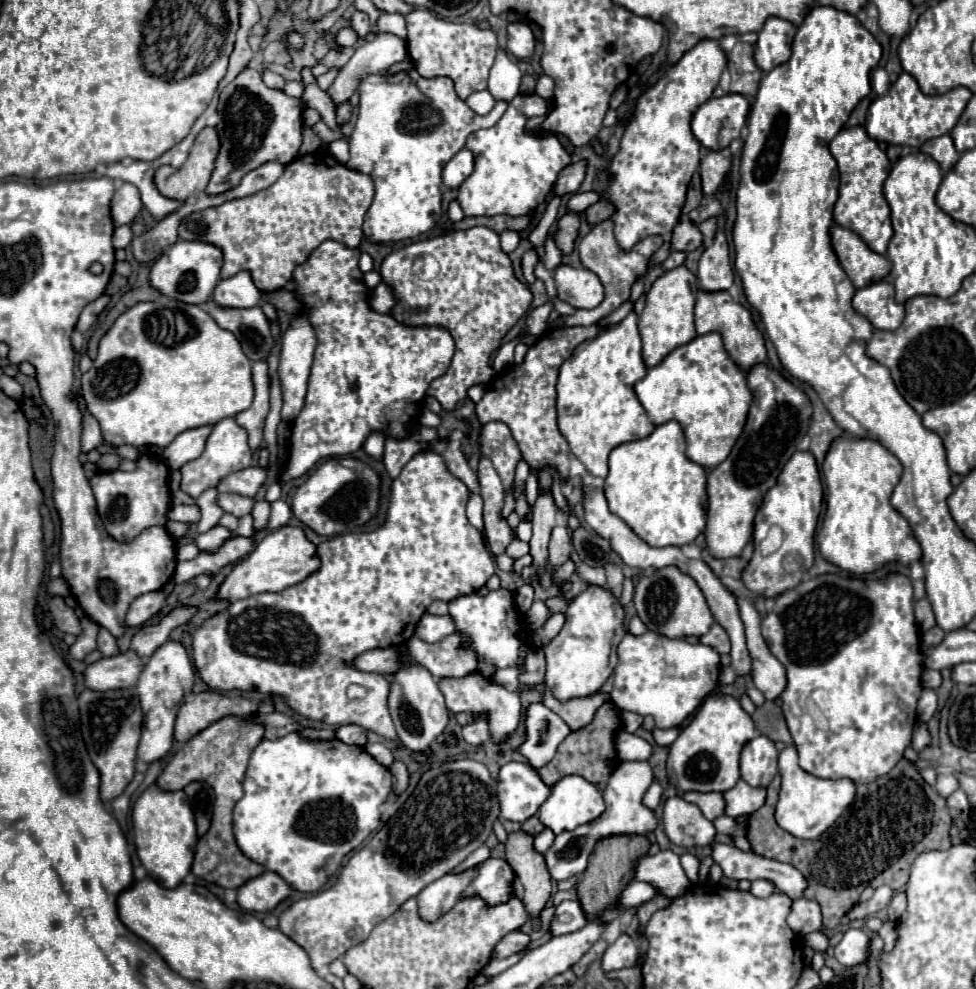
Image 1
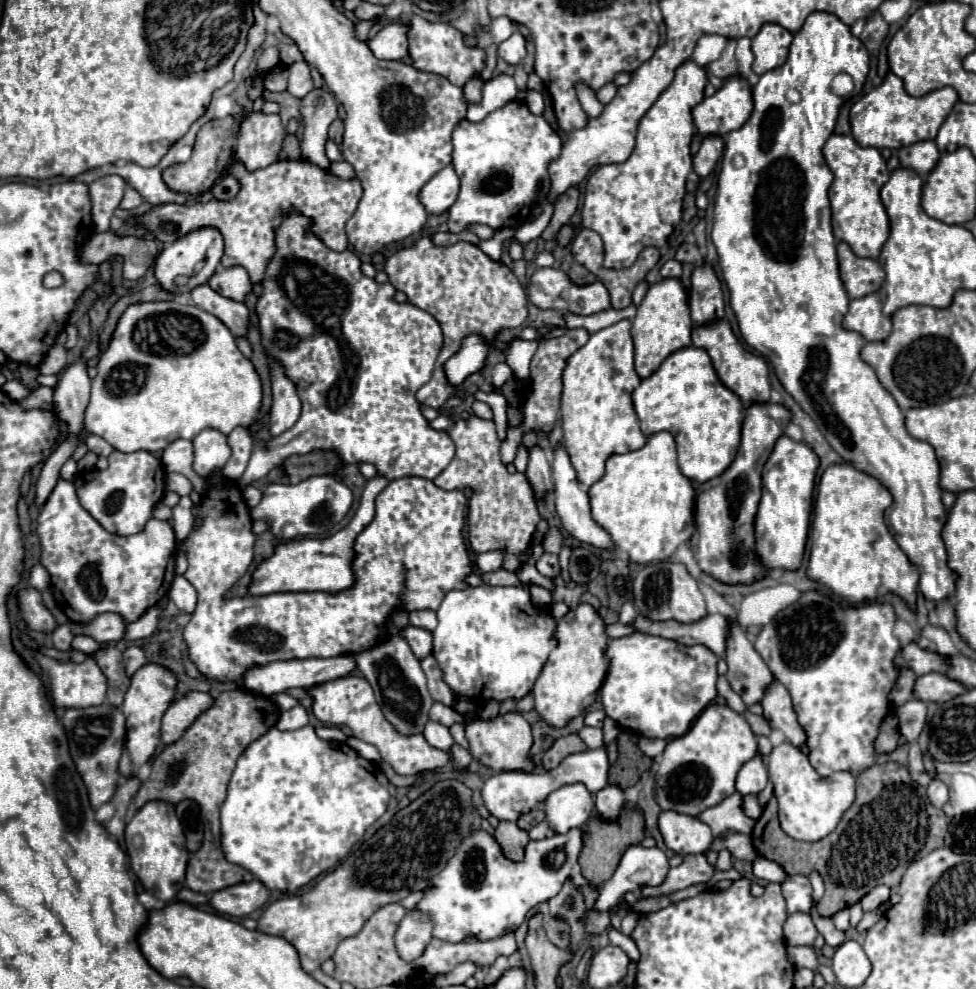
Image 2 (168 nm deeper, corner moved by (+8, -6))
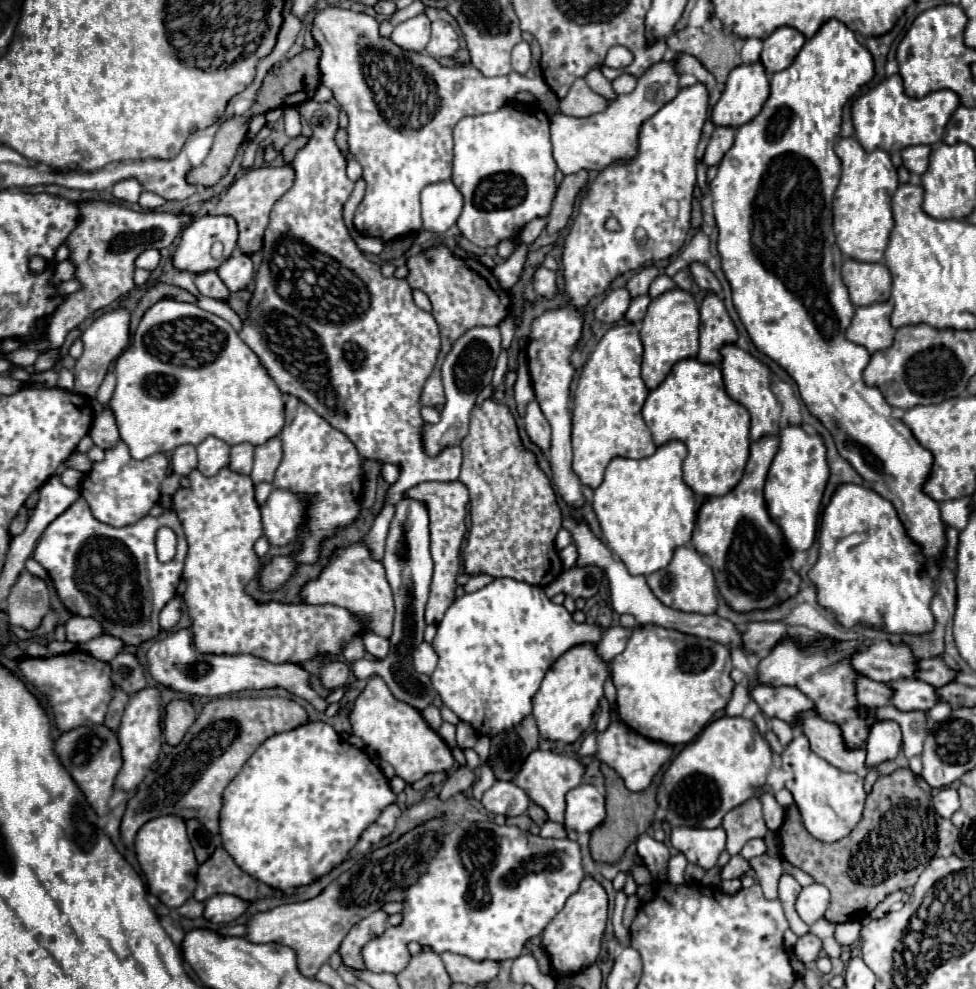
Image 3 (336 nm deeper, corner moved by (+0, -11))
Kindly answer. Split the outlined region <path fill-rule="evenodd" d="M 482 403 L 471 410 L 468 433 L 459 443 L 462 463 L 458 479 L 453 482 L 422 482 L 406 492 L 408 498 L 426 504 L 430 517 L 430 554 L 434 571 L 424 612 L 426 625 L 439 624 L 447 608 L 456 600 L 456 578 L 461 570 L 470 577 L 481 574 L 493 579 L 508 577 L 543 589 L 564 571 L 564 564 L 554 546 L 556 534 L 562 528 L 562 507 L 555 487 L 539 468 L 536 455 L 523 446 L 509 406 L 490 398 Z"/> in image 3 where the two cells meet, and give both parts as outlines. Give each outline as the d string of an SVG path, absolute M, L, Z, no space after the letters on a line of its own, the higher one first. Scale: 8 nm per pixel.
M490 398L482 403L471 410L468 433L459 443L462 463L458 479L468 488L470 496L468 531L461 553L462 570L470 577L481 574L493 579L508 577L544 589L564 571L564 564L554 546L556 534L562 528L559 496L551 479L539 468L536 455L523 446L509 406Z
M459 479L453 482L427 481L410 488L406 492L408 498L421 500L426 504L430 517L430 554L434 562L434 571L430 585L430 595L426 605L424 618L426 625L441 622L447 608L456 600L457 575L461 572L463 561L461 553L468 531L468 488Z

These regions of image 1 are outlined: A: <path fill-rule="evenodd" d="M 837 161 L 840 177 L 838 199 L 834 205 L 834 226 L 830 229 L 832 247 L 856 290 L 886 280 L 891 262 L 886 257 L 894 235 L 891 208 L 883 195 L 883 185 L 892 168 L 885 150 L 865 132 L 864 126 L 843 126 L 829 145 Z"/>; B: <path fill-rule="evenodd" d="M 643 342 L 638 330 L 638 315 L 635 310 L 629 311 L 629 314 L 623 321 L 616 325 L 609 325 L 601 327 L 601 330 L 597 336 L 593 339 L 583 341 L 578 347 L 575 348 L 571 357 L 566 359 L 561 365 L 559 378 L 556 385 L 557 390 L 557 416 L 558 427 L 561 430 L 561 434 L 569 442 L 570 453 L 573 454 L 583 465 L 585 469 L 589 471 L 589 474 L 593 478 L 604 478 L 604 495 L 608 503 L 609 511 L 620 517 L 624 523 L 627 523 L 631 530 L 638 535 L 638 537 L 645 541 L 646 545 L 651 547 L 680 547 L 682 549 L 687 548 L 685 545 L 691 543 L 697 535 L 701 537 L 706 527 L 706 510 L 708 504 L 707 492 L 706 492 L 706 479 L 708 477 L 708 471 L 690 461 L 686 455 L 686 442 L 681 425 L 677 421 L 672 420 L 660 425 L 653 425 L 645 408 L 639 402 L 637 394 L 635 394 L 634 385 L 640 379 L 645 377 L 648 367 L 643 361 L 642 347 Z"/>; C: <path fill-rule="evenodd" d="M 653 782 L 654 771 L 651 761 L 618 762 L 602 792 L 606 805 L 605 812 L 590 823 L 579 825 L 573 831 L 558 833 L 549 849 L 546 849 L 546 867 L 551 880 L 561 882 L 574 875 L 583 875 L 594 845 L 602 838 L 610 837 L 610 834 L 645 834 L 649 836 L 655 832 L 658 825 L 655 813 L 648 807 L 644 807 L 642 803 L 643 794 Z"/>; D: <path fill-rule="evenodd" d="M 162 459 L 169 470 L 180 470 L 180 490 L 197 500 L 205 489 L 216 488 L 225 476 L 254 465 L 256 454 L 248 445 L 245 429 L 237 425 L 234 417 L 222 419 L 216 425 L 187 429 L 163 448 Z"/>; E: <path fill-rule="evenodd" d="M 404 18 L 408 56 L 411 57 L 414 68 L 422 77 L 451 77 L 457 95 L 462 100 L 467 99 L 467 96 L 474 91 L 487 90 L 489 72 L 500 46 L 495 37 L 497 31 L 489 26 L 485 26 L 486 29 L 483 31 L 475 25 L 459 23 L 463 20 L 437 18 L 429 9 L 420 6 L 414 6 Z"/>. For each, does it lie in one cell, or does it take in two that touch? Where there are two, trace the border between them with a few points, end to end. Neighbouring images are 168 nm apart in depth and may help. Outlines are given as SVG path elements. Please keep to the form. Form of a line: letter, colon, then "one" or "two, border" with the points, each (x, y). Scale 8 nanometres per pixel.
A: two, border (834, 224), (852, 230), (870, 248), (885, 255)
B: two, border (656, 426), (643, 438), (636, 438), (619, 444), (608, 455), (607, 474), (603, 477)
C: one
D: two, border (212, 426), (205, 438), (201, 453), (196, 458), (186, 462), (179, 469)
E: one

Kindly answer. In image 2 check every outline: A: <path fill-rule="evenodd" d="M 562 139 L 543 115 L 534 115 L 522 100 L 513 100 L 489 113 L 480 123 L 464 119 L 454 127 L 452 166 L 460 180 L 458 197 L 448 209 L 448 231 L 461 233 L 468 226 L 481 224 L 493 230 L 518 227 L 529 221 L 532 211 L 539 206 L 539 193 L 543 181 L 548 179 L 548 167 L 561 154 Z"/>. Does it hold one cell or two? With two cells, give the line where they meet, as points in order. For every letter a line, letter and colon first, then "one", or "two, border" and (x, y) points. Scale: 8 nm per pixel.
A: one

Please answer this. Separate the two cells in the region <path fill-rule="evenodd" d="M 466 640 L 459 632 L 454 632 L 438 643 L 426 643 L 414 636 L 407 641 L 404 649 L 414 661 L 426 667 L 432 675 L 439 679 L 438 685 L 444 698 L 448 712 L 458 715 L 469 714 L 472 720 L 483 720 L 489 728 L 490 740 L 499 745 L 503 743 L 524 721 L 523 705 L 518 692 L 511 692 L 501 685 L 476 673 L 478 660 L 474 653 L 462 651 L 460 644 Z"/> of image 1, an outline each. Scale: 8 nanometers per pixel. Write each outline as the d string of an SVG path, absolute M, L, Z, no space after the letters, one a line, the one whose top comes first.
M454 632L438 643L426 643L414 636L407 641L404 649L414 661L426 667L439 680L464 679L476 672L478 660L474 653L462 651L460 644L466 640L459 632Z
M473 672L472 676L464 679L444 679L438 682L448 712L458 715L469 714L472 720L483 720L489 728L490 740L499 745L503 743L517 727L524 721L523 705L518 692L511 692L501 685L492 683L479 673Z

